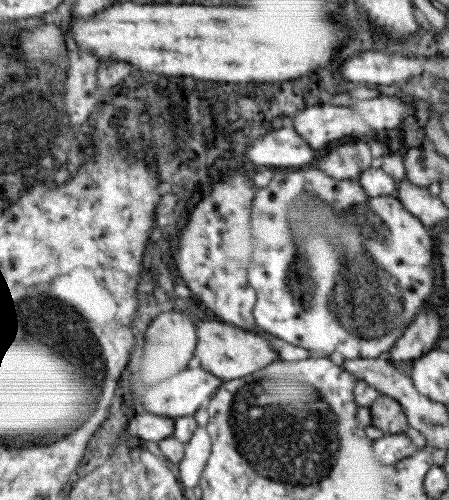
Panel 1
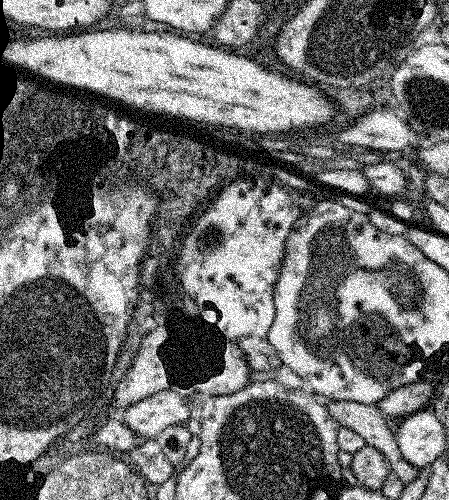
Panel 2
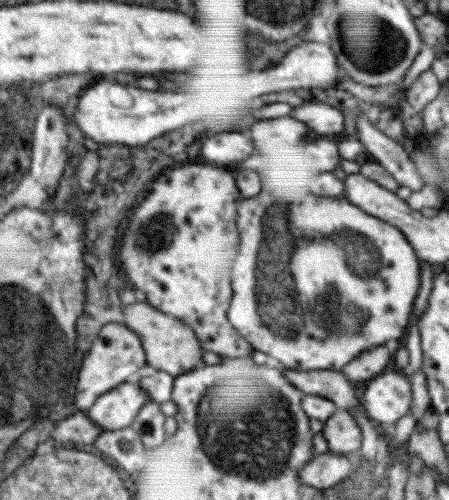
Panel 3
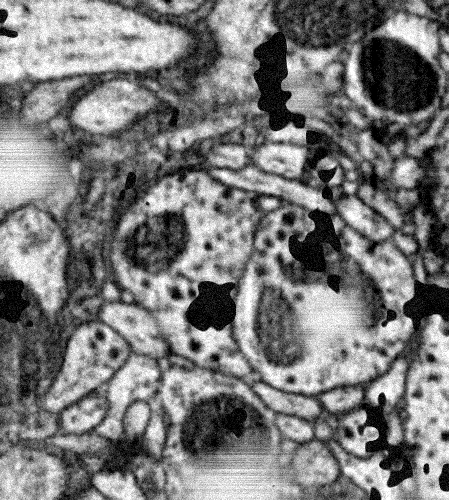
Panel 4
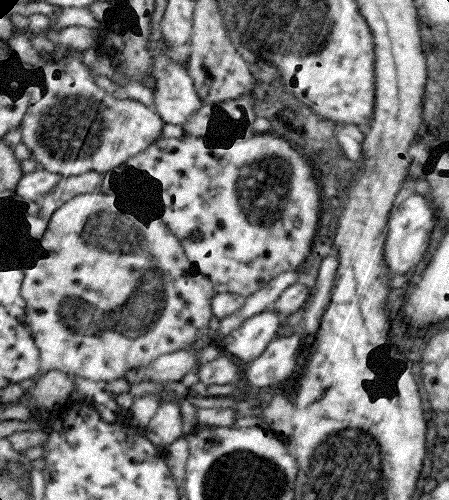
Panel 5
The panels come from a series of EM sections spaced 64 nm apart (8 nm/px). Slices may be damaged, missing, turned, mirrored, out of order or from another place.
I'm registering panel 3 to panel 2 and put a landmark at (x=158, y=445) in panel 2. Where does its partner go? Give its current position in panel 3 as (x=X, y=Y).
(x=132, y=431)

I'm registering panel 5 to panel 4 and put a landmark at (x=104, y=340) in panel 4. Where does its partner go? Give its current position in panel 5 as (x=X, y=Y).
(x=221, y=91)

